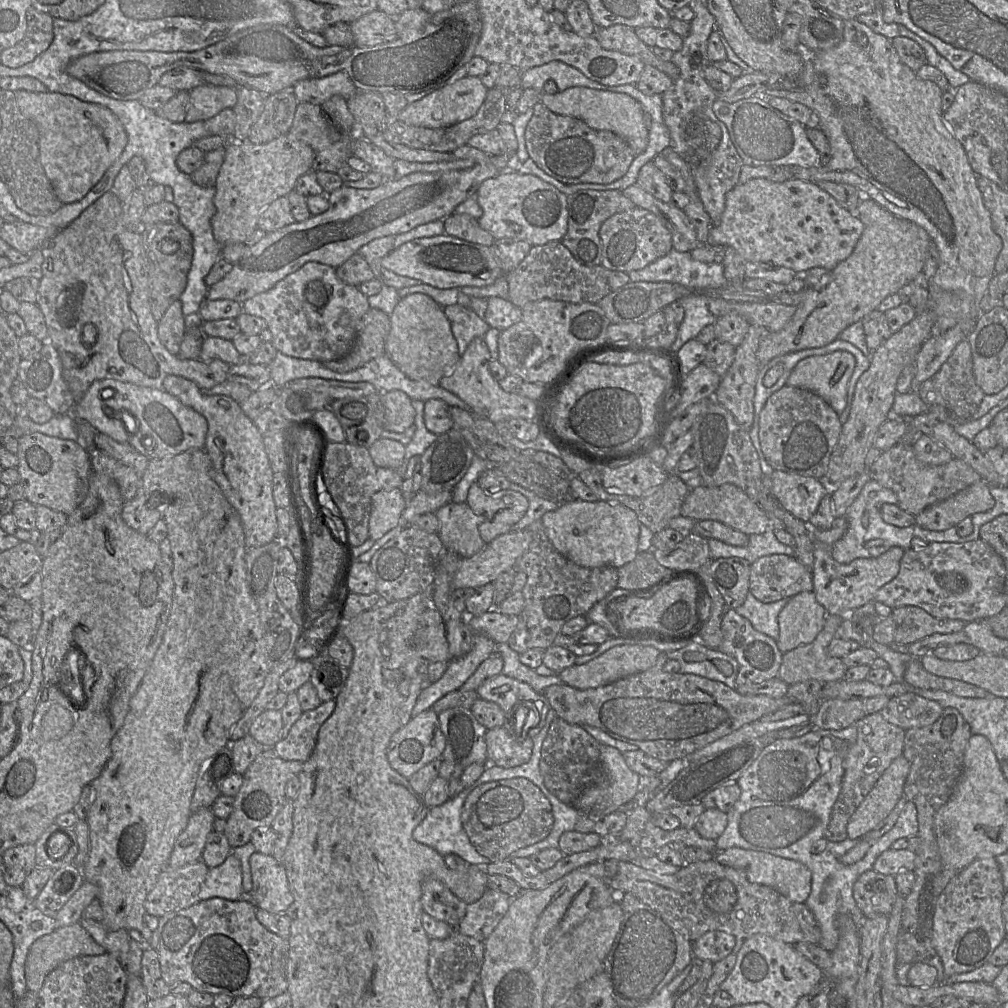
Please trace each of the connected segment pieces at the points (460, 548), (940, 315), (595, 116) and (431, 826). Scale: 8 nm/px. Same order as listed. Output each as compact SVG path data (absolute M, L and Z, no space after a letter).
M451 501L435 514L439 520L439 537L446 552L469 558L485 547L479 534L479 518L466 502Z
M858 19L845 20L843 39L841 40L841 42L839 44L837 44L836 46L834 46L830 49L826 49L826 50L822 50L822 51L818 51L818 52L811 52L811 53L815 53L815 56L814 56L814 80L810 85L806 86L805 88L767 89L765 92L762 92L761 94L764 97L776 96L776 97L786 98L792 102L801 103L801 104L807 106L808 108L810 108L813 112L815 112L819 118L819 128L825 134L825 136L827 137L827 140L829 142L830 150L831 150L831 159L826 165L819 164L817 166L810 167L810 168L805 168L805 167L800 167L800 166L778 166L778 167L789 168L792 179L800 179L800 180L804 180L804 181L808 181L808 182L813 182L816 184L820 181L830 181L830 182L835 182L835 183L850 184L850 185L854 186L863 196L866 196L866 197L876 201L878 204L880 204L881 206L883 206L884 208L889 210L894 215L896 215L900 218L909 220L909 221L917 224L918 226L922 227L929 234L929 236L931 237L931 239L935 243L935 245L938 249L939 255L940 255L939 266L938 266L937 272L935 273L933 278L930 279L929 303L927 306L928 308L930 308L933 311L934 316L935 316L935 324L934 324L934 333L933 334L941 334L941 333L943 333L955 326L960 326L967 331L970 330L970 332L971 332L974 329L974 327L976 326L978 319L981 317L980 301L983 298L983 296L985 294L987 294L989 283L992 280L992 278L995 276L995 270L994 270L995 263L996 263L996 259L997 259L999 253L1002 250L1003 242L1002 242L1001 237L993 229L992 220L991 220L991 213L986 208L986 206L984 204L983 194L978 187L978 176L975 174L975 172L973 171L973 169L968 161L968 157L965 152L965 149L964 149L963 145L953 136L951 130L949 129L949 127L947 126L945 121L943 120L943 110L942 110L943 91L934 82L920 79L913 70L911 70L908 66L906 66L900 60L899 55L898 55L896 49L894 48L892 41L890 39L888 39L887 37L885 37L882 34L876 33L870 27L868 27L866 24L860 22Z
M572 87L556 94L541 93L540 103L556 114L580 119L593 129L614 132L629 144L635 155L642 153L647 147L648 129L644 125L643 107L628 94L587 87Z
M471 788L464 789L453 799L430 808L424 820L414 829L413 838L435 849L439 854L456 854L469 864L480 867L491 863L471 844L461 822L461 812Z

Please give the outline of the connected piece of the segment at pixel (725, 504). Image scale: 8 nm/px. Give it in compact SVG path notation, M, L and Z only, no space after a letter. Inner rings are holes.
M729 483L716 487L702 485L690 489L682 504L680 515L695 521L716 520L747 535L762 534L772 528L770 517L762 507L739 487Z

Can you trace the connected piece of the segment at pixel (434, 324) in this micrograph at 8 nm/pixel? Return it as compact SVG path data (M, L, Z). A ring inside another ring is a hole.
M409 294L399 298L389 319L390 331L384 346L388 358L409 379L439 385L440 379L454 369L460 358L443 308L427 295Z

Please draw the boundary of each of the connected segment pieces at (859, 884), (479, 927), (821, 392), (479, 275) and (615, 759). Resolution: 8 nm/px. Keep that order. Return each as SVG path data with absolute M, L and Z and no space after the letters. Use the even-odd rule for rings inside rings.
M871 869L853 885L853 897L865 917L889 916L898 895L895 877Z
M486 889L480 899L467 904L466 914L457 930L483 943L506 914L511 899L503 892Z
M847 351L807 357L797 363L785 385L817 394L839 415L847 404L848 383L855 365L855 357Z
M446 234L414 239L400 245L381 259L383 268L439 289L487 286L506 276L490 246L471 243Z
M601 744L599 778L582 792L573 807L582 815L592 817L595 822L595 817L619 810L622 805L632 801L639 791L639 784L640 776L628 767L623 753L612 746Z

